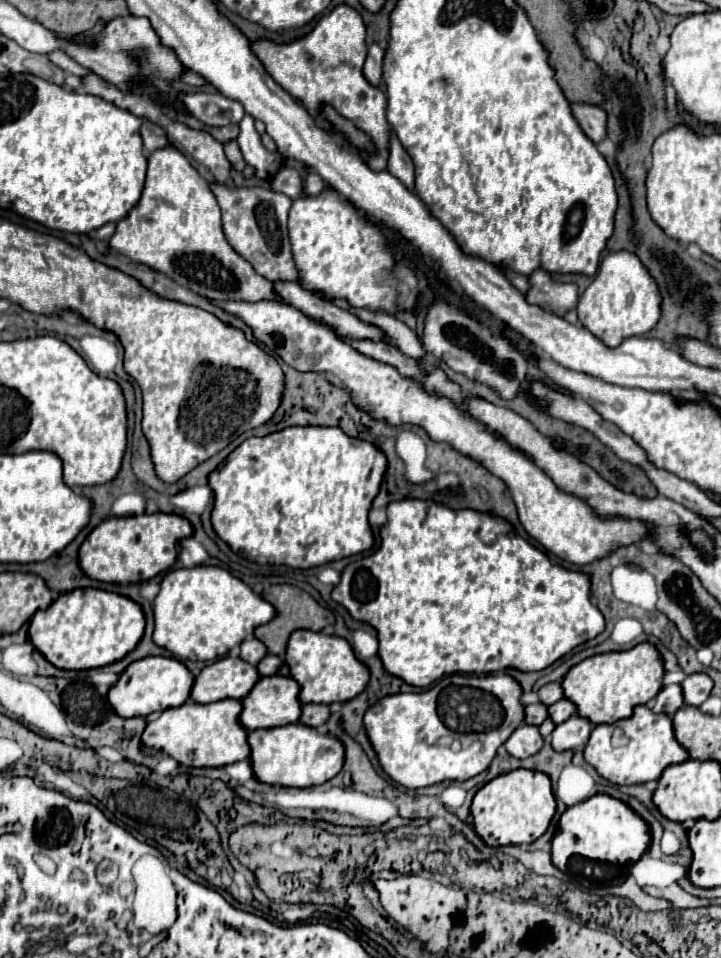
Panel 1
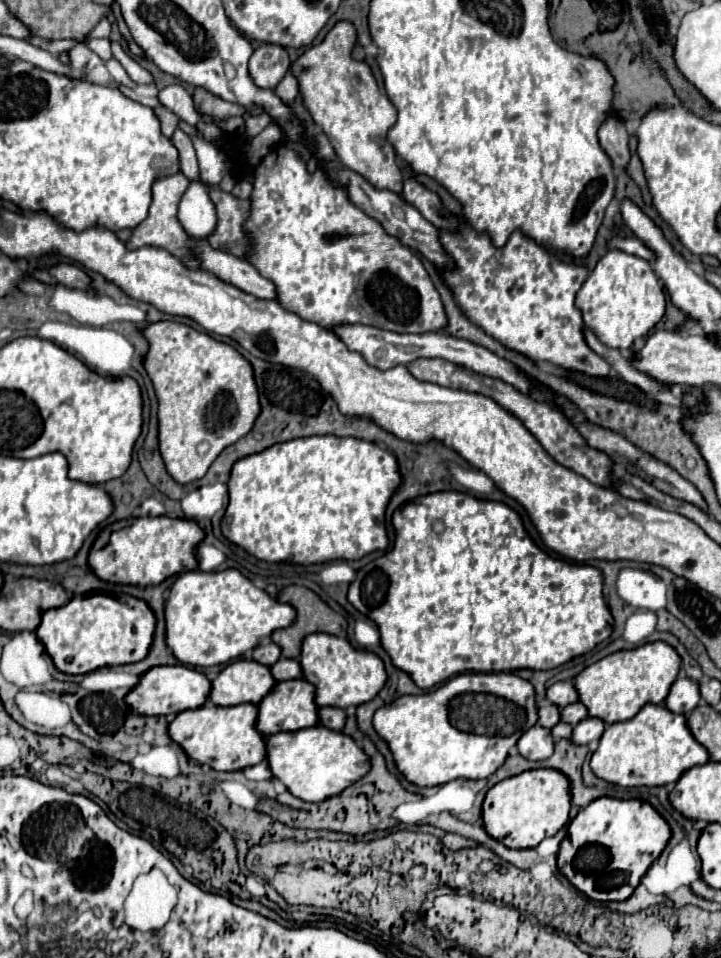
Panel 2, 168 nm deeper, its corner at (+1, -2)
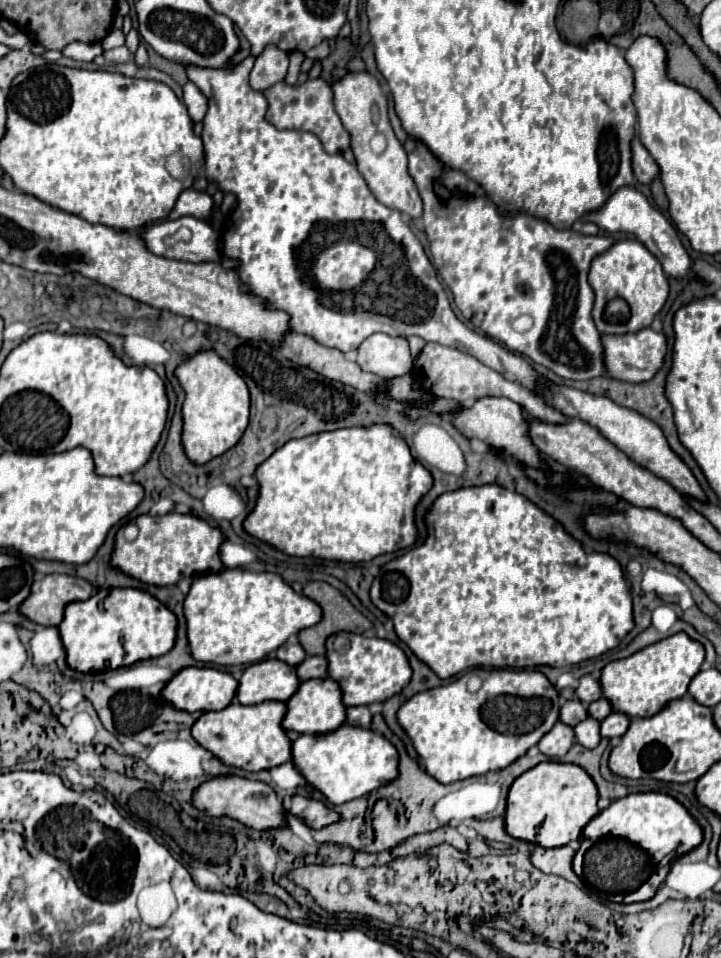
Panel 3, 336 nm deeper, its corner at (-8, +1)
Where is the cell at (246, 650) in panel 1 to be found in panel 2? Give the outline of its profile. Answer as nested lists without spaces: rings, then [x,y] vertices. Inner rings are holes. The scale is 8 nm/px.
[[[266,640],[266,646],[260,644],[258,648],[254,648],[254,660],[266,666],[272,666],[280,660],[280,648],[278,644],[274,644],[272,640]]]

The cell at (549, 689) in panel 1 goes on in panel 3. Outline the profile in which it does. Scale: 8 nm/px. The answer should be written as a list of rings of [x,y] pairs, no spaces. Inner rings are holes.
[[[591,675],[581,677],[581,679],[579,679],[579,685],[577,685],[577,689],[575,689],[575,697],[577,697],[581,703],[585,703],[585,705],[589,705],[591,701],[597,701],[597,699],[601,697],[599,681],[593,679]]]

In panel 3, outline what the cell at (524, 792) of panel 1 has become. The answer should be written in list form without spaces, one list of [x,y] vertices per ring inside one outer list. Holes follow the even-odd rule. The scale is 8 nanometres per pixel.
[[[539,763],[519,775],[507,793],[505,829],[511,837],[541,847],[561,847],[579,839],[583,825],[599,813],[597,787],[593,779],[571,763]]]

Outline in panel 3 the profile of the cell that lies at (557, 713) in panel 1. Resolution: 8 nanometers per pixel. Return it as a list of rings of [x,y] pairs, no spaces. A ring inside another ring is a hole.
[[[601,697],[601,699],[587,705],[587,713],[589,713],[589,717],[593,717],[597,721],[603,721],[611,713],[611,705],[609,705],[609,701],[605,697]]]

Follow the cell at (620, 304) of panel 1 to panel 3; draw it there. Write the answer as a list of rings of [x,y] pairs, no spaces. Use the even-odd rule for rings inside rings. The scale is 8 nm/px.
[[[625,239],[625,241],[617,241],[609,251],[605,251],[603,255],[599,255],[593,263],[591,263],[591,271],[589,271],[589,285],[595,291],[595,307],[593,307],[593,319],[595,325],[599,329],[599,333],[603,335],[623,335],[623,333],[637,333],[639,329],[645,329],[653,323],[655,315],[663,309],[667,297],[669,297],[669,283],[667,283],[667,275],[663,273],[661,263],[647,251],[647,247],[637,241],[637,239]],[[613,299],[625,299],[629,305],[629,311],[633,313],[633,319],[629,315],[629,319],[625,323],[607,323],[603,319],[605,307],[609,301]]]

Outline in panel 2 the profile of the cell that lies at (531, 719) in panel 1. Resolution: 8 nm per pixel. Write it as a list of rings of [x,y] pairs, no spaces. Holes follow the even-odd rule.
[[[546,706],[546,708],[540,708],[540,720],[538,724],[544,726],[544,728],[554,728],[556,724],[560,722],[560,708],[558,706]]]

